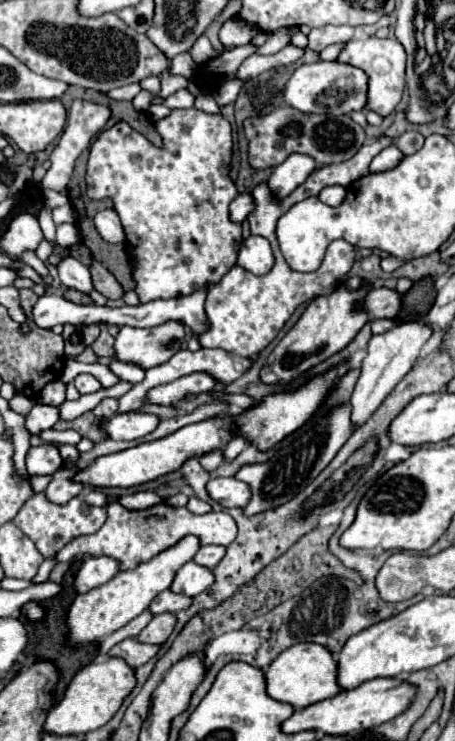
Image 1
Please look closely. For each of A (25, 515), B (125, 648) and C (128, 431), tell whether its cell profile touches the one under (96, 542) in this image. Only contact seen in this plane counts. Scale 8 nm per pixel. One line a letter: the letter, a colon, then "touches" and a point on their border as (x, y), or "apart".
A: touches (86, 534)
B: apart
C: apart

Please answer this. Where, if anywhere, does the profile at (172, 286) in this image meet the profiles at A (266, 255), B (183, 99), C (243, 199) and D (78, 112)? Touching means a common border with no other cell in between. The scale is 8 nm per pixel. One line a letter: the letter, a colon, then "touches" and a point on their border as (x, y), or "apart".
A: touches (237, 251)
B: touches (182, 108)
C: touches (229, 211)
D: touches (94, 138)

